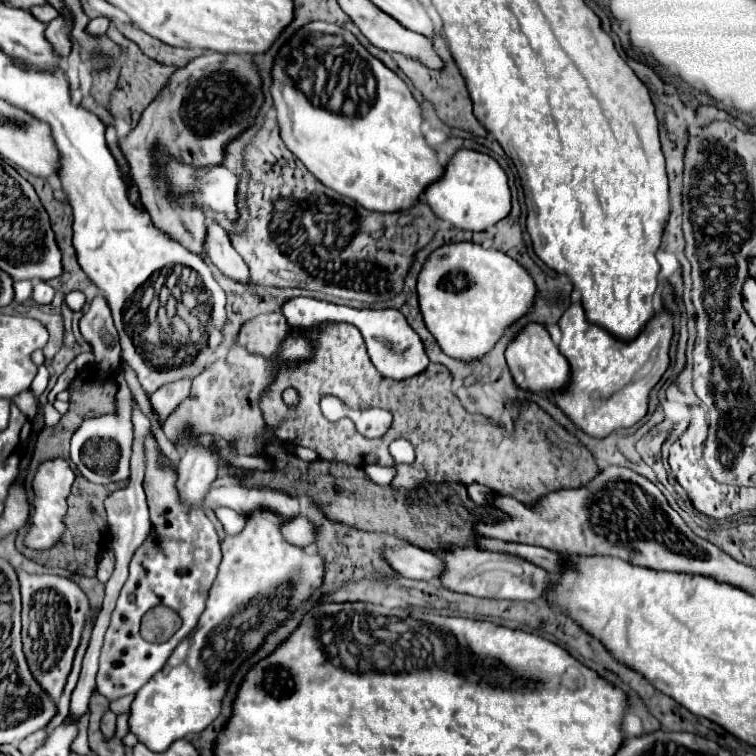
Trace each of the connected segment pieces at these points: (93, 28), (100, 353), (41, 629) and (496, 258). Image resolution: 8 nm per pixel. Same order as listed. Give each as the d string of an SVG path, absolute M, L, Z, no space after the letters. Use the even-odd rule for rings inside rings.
M95 18L87 24L87 34L91 36L103 36L105 30L109 28L109 18Z
M97 296L97 300L87 306L79 320L79 330L95 352L97 368L115 372L119 366L121 348L109 304L103 296Z
M19 570L19 582L23 596L23 652L33 678L37 680L37 684L41 684L41 690L53 702L57 702L81 642L81 632L89 614L89 600L85 592L65 576L29 576Z
M475 242L443 244L425 260L417 278L417 296L427 330L445 354L457 360L481 358L503 330L533 304L535 282L511 256Z

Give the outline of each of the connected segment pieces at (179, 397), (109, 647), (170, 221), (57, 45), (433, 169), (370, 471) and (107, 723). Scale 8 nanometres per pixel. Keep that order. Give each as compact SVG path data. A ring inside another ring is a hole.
M191 378L175 380L173 384L163 384L157 392L153 392L151 404L159 412L161 422L183 402L183 398L189 394L189 388L191 388Z
M147 436L145 440L145 454L145 494L151 510L153 528L129 564L129 578L121 588L117 606L111 614L111 624L105 632L95 690L103 694L109 702L119 700L127 694L135 694L155 672L165 666L175 646L193 632L201 612L205 610L205 600L221 562L219 538L213 524L207 520L203 510L189 508L179 502L175 490L177 472L161 470L157 466L159 450L153 436ZM159 604L173 608L181 616L183 624L177 634L173 634L167 642L151 644L141 638L139 622L147 610Z
M213 52L209 56L199 56L187 66L179 68L179 72L171 76L167 88L159 94L159 98L151 102L149 108L143 112L141 122L127 136L119 138L119 150L131 170L135 184L139 186L141 202L151 214L153 224L195 254L203 254L205 238L207 258L225 276L241 282L249 282L249 270L231 246L227 232L217 222L211 222L209 236L205 236L203 210L193 208L193 200L189 200L189 196L177 196L171 190L163 170L159 168L155 152L161 146L171 158L191 168L207 168L209 164L219 164L223 160L223 146L255 120L261 104L261 80L249 56Z
M59 16L59 18L55 18L55 20L47 26L47 30L45 30L45 38L51 40L53 50L55 50L57 56L61 56L61 58L67 58L69 52L71 52L71 42L69 42L71 28L73 28L73 20L65 22L65 20Z
M311 22L301 26L277 52L275 60L273 60L273 68L271 68L271 88L269 88L271 96L273 96L273 106L277 110L277 122L279 122L279 132L281 132L281 140L283 144L289 148L289 152L293 152L303 164L305 168L317 178L321 180L325 186L333 188L335 192L341 192L343 196L349 196L351 200L359 202L363 208L367 210L375 210L375 212L395 212L395 210L405 210L409 206L413 206L417 202L417 198L423 194L423 190L437 180L443 174L443 166L437 162L435 150L425 142L423 134L421 134L421 110L417 100L411 96L409 88L405 86L405 82L393 72L389 70L381 60L377 60L375 56L371 56L363 44L345 28L335 26L335 24L325 24L325 22Z
M365 466L365 474L369 480L377 482L377 484L383 484L383 486L389 486L395 478L395 466Z
M107 710L101 718L101 732L107 736L107 738L113 738L113 732L115 732L115 714L111 710Z

